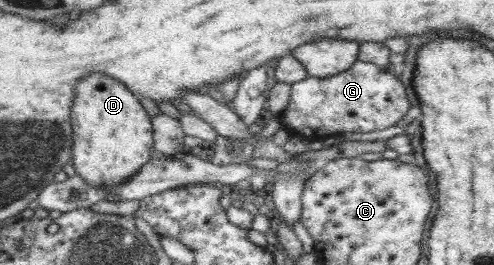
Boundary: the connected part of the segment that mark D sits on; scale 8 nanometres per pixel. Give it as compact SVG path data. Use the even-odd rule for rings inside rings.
M95 73L86 75L75 89L75 103L71 107L73 127L73 165L77 173L93 187L119 184L136 174L150 159L153 151L153 124L141 106L139 98L131 93L122 81Z

